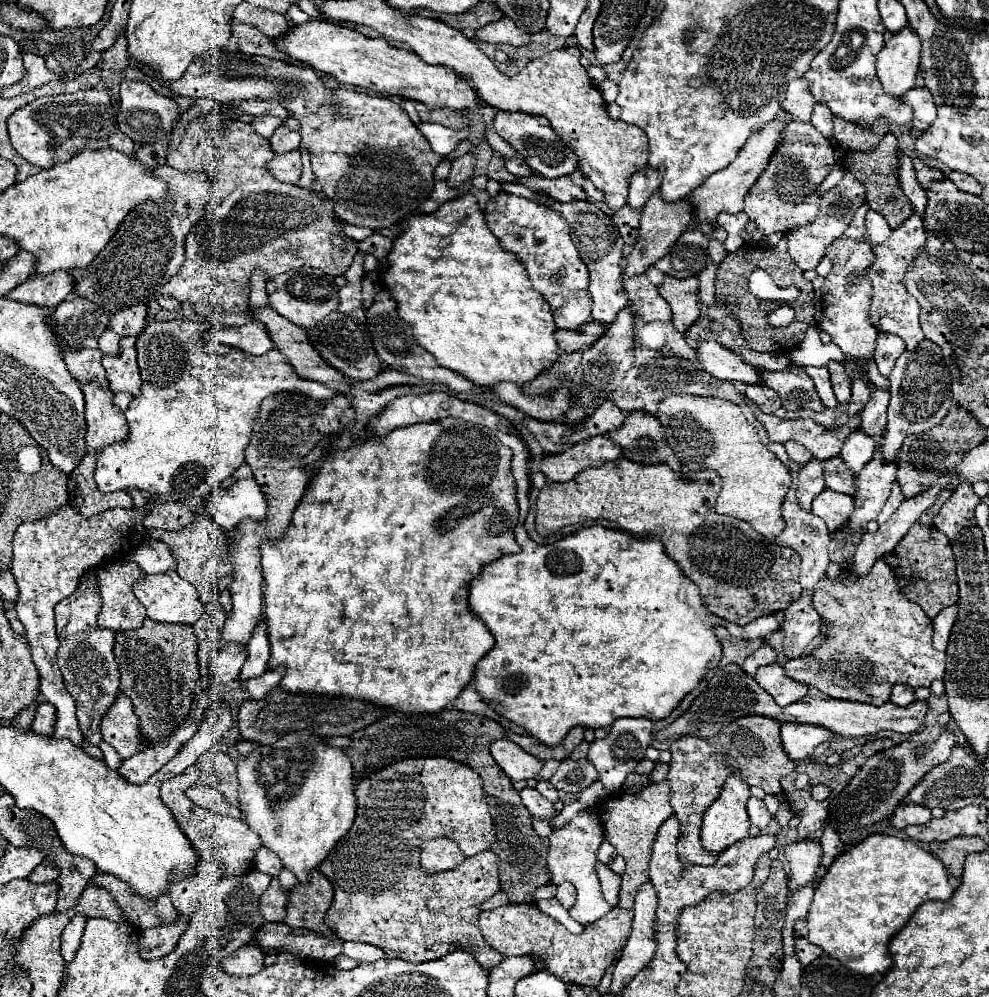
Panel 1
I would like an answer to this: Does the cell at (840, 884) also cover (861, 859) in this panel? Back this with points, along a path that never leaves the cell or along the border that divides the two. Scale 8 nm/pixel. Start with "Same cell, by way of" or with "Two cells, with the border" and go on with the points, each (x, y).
Same cell, by way of (847, 868)

